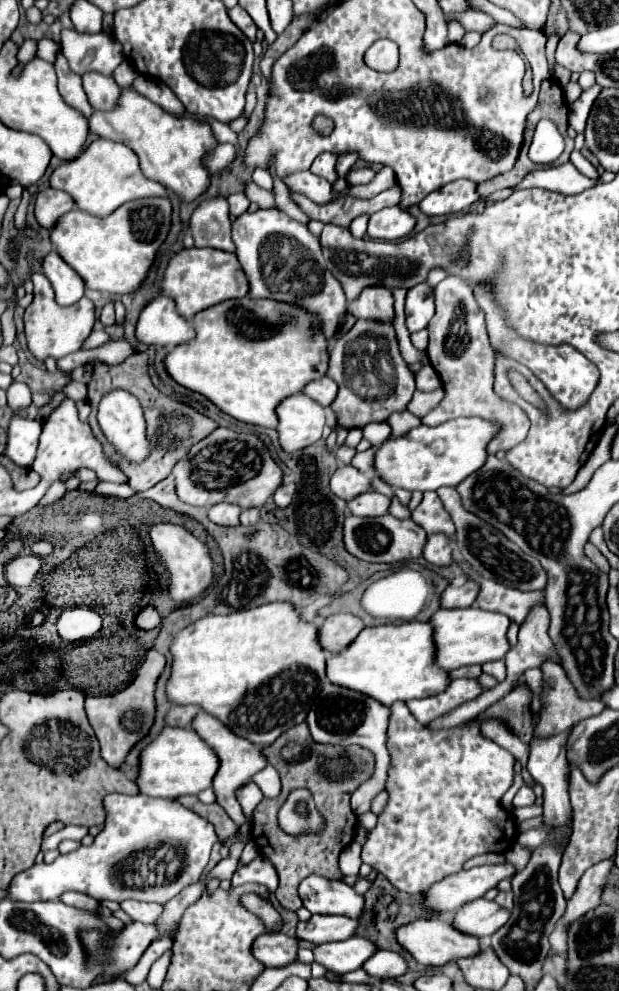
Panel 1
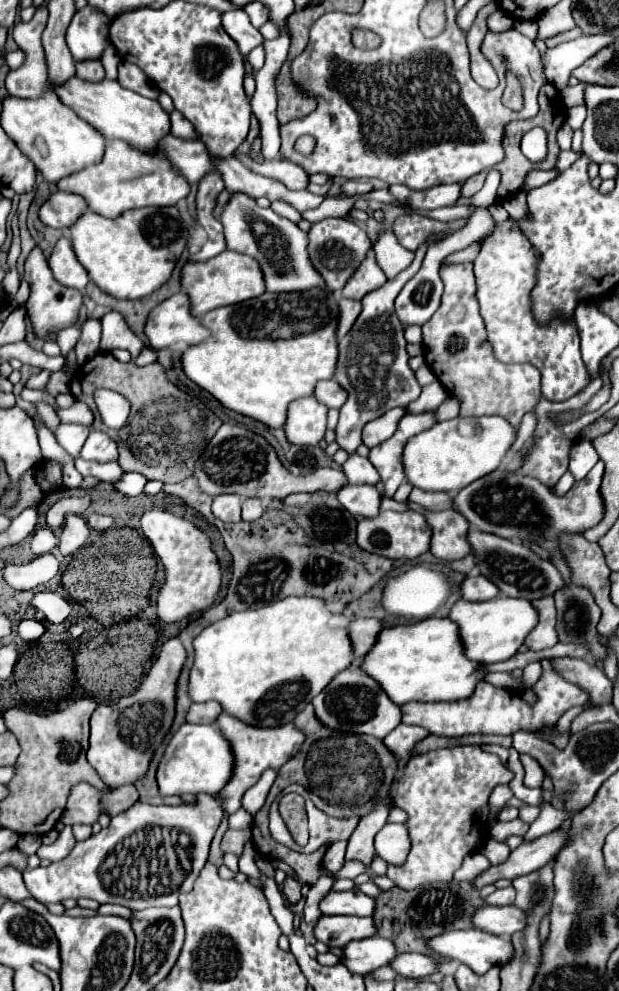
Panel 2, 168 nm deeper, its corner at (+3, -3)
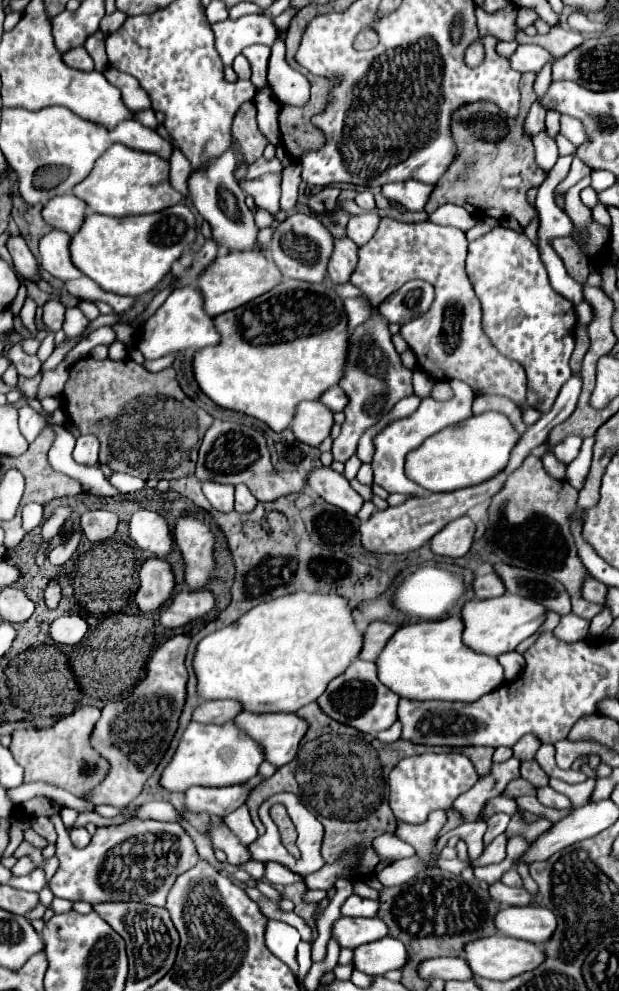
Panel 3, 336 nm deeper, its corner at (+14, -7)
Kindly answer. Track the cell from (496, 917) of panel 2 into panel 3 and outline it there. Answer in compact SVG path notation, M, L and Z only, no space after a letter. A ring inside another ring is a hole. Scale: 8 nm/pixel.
M542 905L504 907L496 915L496 929L500 935L544 945L556 931L556 915Z

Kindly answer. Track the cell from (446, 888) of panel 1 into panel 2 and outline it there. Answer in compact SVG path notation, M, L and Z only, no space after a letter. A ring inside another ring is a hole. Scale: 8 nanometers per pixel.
M553 831L531 843L523 841L515 851L511 851L511 857L505 863L491 865L487 871L479 873L473 879L473 887L483 889L485 885L491 885L499 879L515 879L515 877L527 875L531 871L537 871L565 847L567 837L569 837L569 833Z

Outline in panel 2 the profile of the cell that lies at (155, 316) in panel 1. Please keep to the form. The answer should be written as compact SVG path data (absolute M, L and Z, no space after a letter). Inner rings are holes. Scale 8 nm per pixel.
M181 291L159 303L145 321L145 335L153 349L171 347L179 341L197 345L211 333L189 313L189 297Z

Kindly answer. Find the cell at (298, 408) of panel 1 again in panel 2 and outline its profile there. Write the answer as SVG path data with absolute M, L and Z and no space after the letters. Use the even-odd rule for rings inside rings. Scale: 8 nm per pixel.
M315 397L295 399L287 409L287 421L283 431L293 445L317 445L325 435L327 407Z

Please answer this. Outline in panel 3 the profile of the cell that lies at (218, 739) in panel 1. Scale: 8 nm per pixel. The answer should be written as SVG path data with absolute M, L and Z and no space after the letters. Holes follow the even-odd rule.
M242 713L234 721L238 723L240 729L244 729L252 739L256 739L266 749L266 761L270 761L276 767L282 767L296 757L300 739L308 731L308 721L296 713L292 715Z

